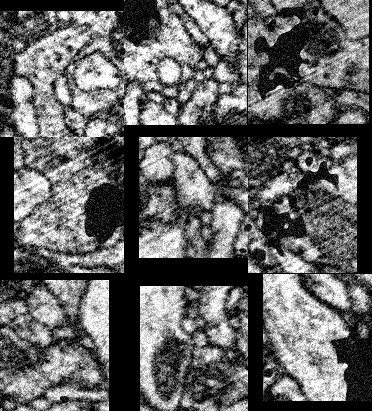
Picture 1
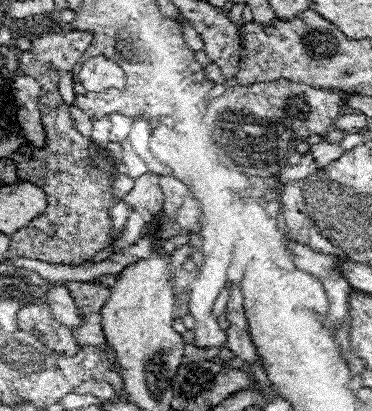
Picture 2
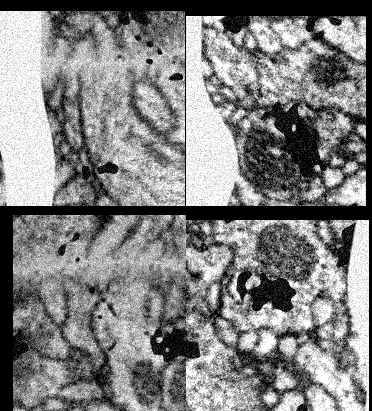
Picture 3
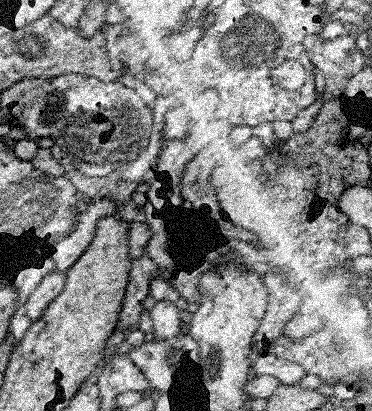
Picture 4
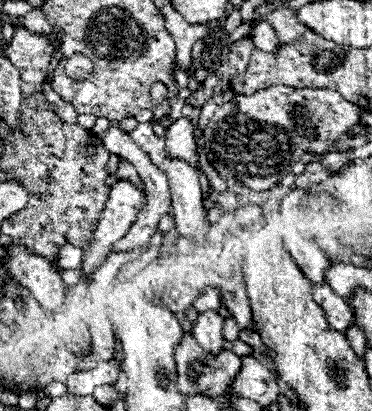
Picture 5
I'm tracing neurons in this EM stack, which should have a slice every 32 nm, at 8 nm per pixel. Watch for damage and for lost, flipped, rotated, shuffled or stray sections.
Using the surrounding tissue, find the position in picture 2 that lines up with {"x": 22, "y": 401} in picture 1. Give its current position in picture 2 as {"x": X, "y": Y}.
{"x": 43, "y": 406}

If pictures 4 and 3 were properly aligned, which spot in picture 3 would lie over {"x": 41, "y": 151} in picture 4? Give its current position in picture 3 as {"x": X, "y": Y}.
{"x": 321, "y": 177}

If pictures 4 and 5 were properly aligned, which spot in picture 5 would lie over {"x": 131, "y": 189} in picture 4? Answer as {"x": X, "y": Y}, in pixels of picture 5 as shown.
{"x": 223, "y": 204}

